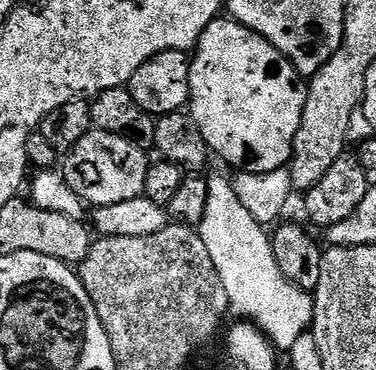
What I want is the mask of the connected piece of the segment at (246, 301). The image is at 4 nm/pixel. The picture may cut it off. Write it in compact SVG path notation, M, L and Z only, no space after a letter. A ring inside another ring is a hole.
M210 175L208 182L207 211L199 231L207 254L211 254L211 262L215 262L215 270L219 270L219 282L227 290L232 315L256 324L278 351L289 352L297 338L310 331L313 297L283 278L273 257L270 233L235 198L232 179L228 175Z

